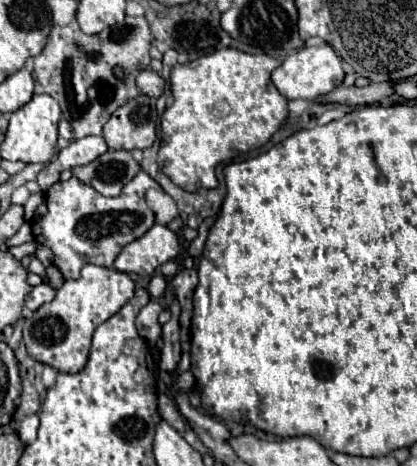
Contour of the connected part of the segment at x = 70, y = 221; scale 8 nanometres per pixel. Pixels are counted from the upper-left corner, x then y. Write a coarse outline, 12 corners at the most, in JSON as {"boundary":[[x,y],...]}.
{"boundary":[[143,170],[113,198],[75,176],[31,224],[65,280],[155,224]]}

